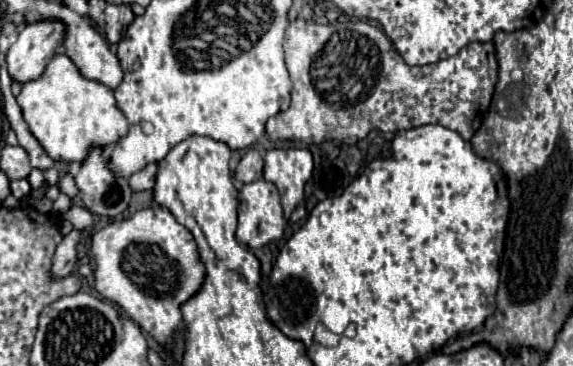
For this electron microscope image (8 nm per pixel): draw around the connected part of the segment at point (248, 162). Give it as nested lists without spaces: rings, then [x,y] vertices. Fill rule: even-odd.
[[[249,149],[237,169],[235,169],[235,179],[239,179],[241,183],[251,183],[257,179],[263,179],[263,155],[257,149]]]

